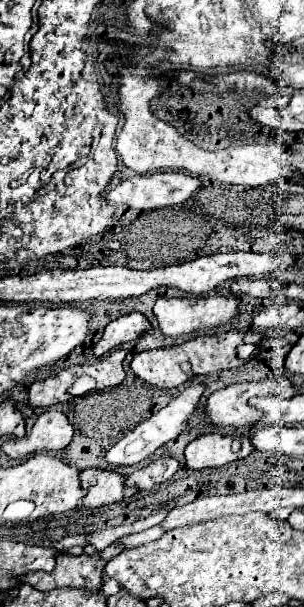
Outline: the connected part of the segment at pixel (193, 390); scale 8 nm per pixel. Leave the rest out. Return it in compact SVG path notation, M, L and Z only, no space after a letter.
M199 383L199 385L189 385L187 389L183 389L167 407L163 407L161 411L157 411L151 419L139 423L133 431L129 431L121 441L117 441L105 455L107 463L111 465L111 469L117 469L117 467L131 467L131 465L137 465L141 461L145 461L147 457L151 457L161 445L165 445L167 441L175 439L183 429L185 429L185 423L189 421L191 413L195 411L197 407L197 401L199 397L203 395L205 387Z

